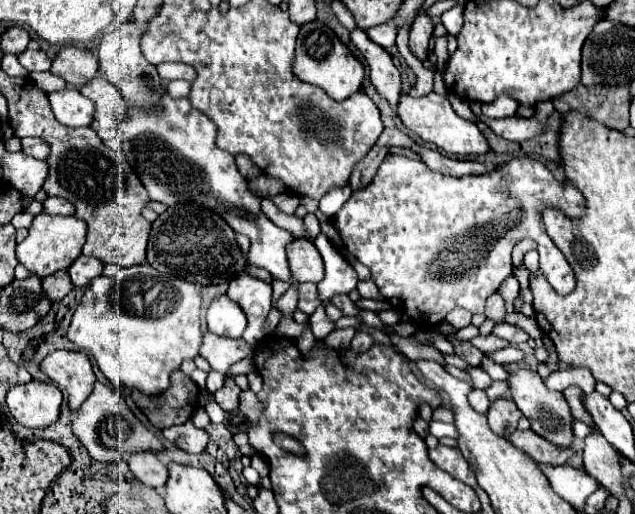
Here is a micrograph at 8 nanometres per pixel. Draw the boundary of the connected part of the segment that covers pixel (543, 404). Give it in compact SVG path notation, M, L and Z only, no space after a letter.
M517 369L515 373L509 375L509 389L511 389L511 395L513 395L513 401L515 405L519 407L519 411L529 419L531 423L531 429L541 435L545 441L561 447L561 449L569 449L573 447L573 415L569 411L569 405L563 397L563 393L559 391L549 391L543 383L543 379L533 373L533 371L527 371L527 369Z

